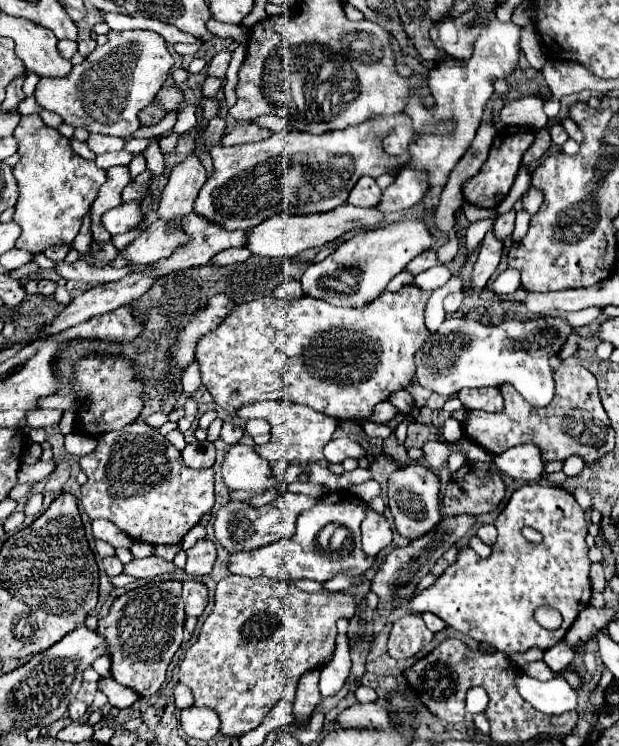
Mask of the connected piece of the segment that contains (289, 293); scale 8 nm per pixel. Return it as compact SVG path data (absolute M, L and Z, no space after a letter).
M285 280L273 290L273 296L285 298L285 300L295 300L295 298L303 296L303 290L301 290L301 284L297 280Z

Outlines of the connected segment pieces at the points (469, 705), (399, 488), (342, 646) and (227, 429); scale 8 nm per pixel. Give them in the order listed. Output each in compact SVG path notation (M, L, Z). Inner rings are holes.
M483 688L468 690L465 702L465 722L471 724L475 714L481 714L487 710L487 704L489 704L489 698L487 698L487 692Z
M409 464L389 476L389 508L395 520L395 528L401 536L417 540L431 532L443 520L439 500L439 478L421 464Z
M345 634L337 636L337 650L333 654L333 660L321 670L321 680L319 680L319 690L321 696L335 696L351 670L351 658L349 658L349 638Z
M225 422L221 428L221 440L225 440L227 444L237 444L239 438L243 436L243 428L233 424L233 422Z

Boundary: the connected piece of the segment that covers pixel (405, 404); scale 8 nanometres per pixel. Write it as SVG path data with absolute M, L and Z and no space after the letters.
M397 390L397 392L393 392L391 396L389 396L389 402L401 412L401 414L407 414L415 404L413 404L413 398L411 398L411 394L407 392L407 390Z

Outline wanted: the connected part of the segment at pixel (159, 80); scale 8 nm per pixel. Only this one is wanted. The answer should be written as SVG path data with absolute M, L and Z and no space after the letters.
M149 30L109 32L109 40L97 46L83 64L63 78L39 78L35 100L41 108L57 112L63 122L83 126L89 132L131 138L139 128L139 112L155 98L173 66L163 36Z

